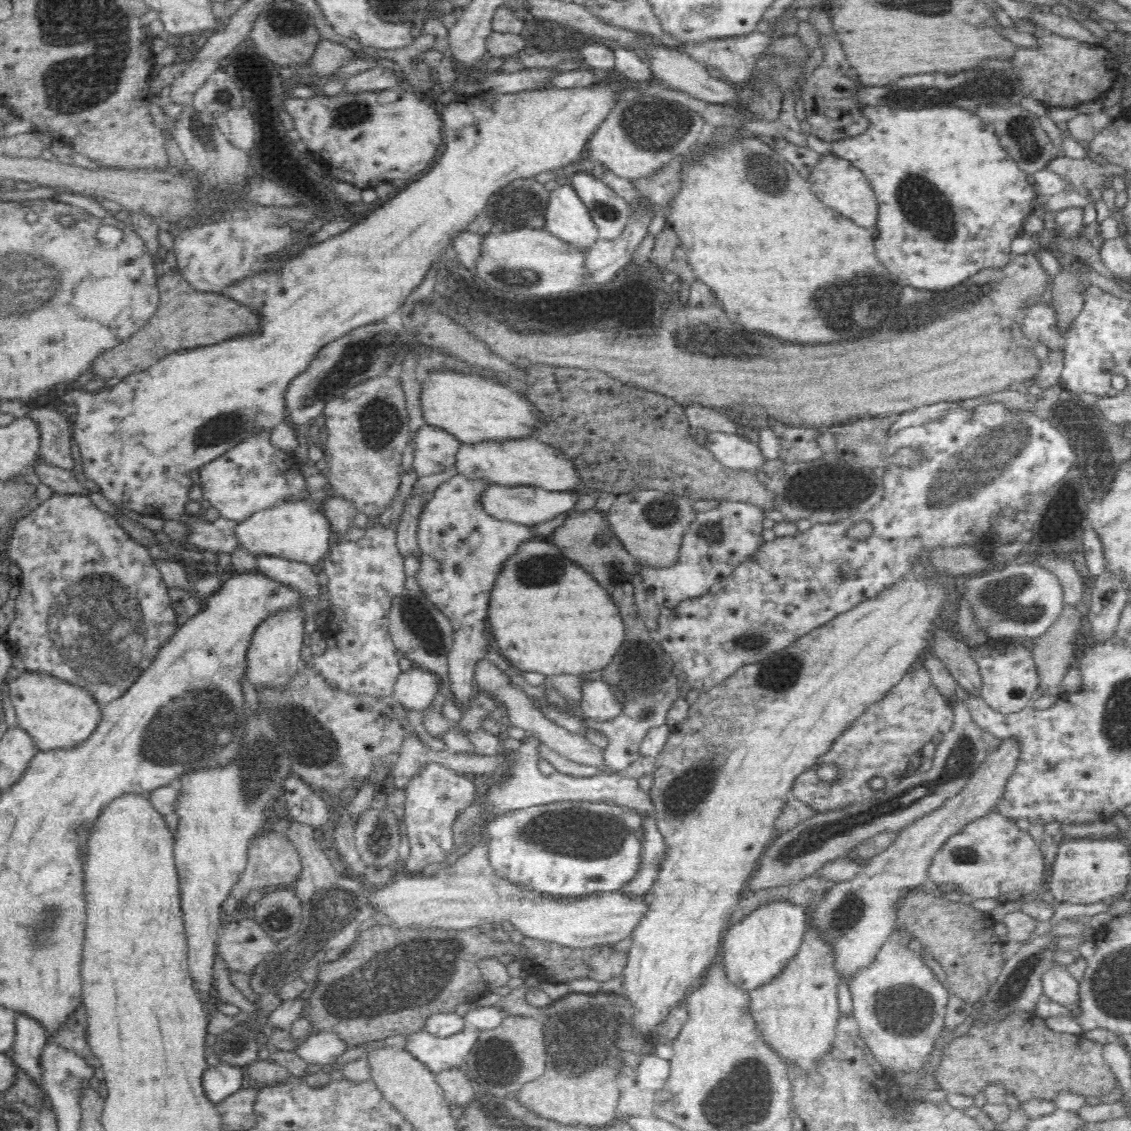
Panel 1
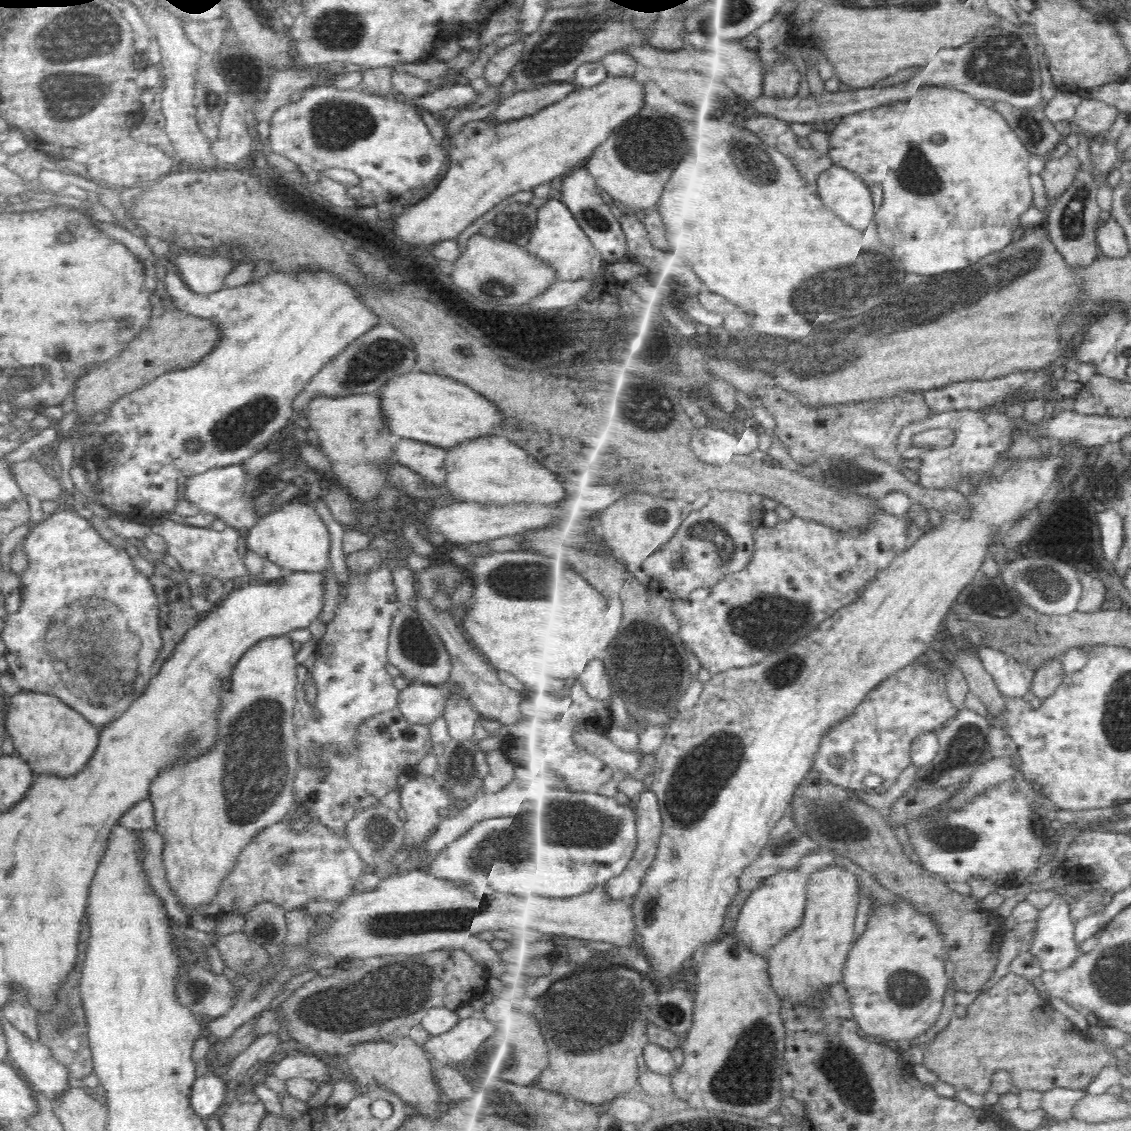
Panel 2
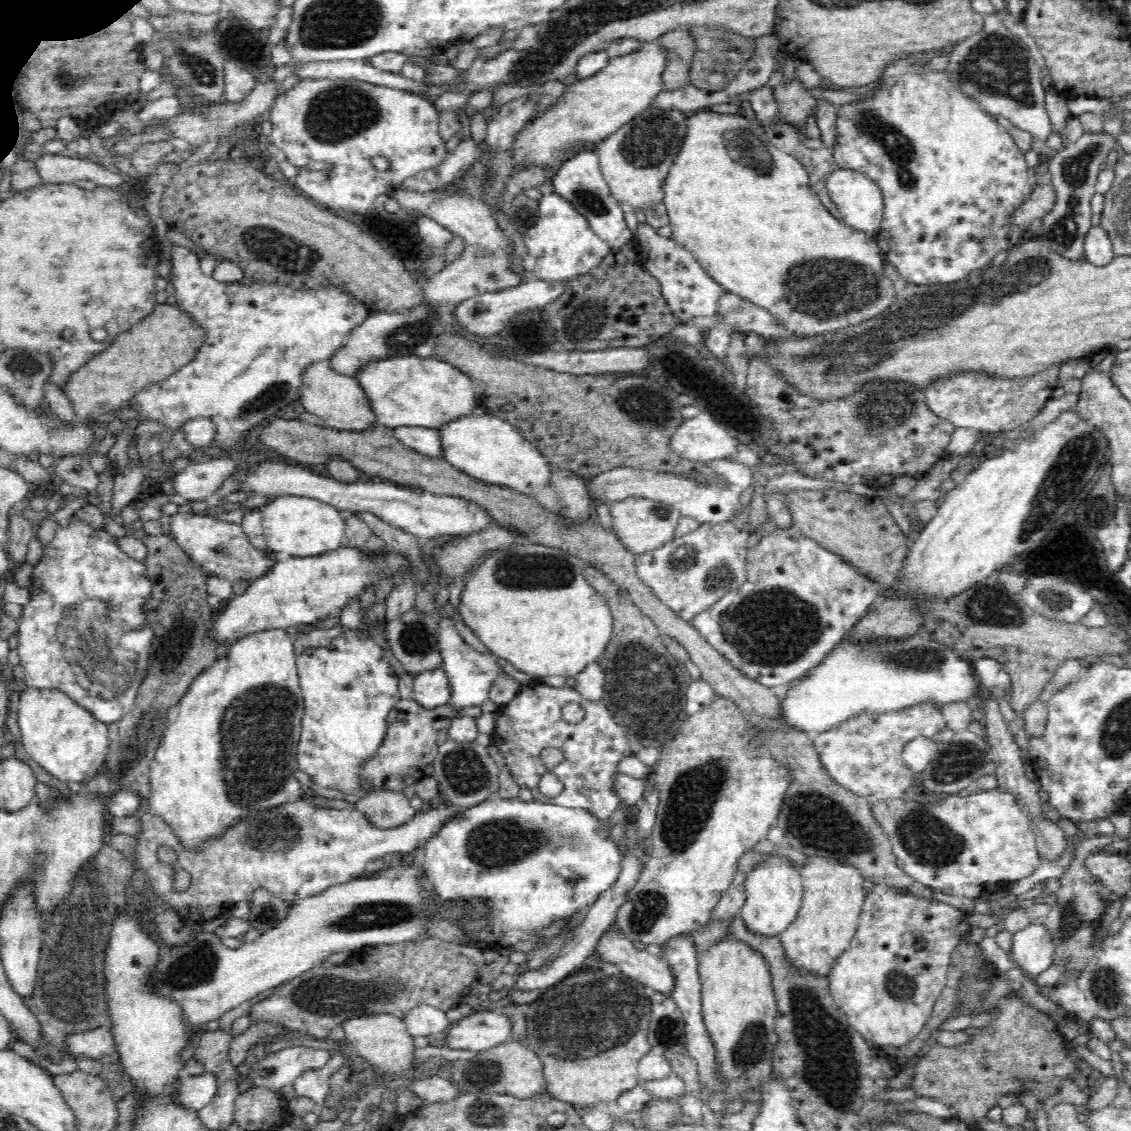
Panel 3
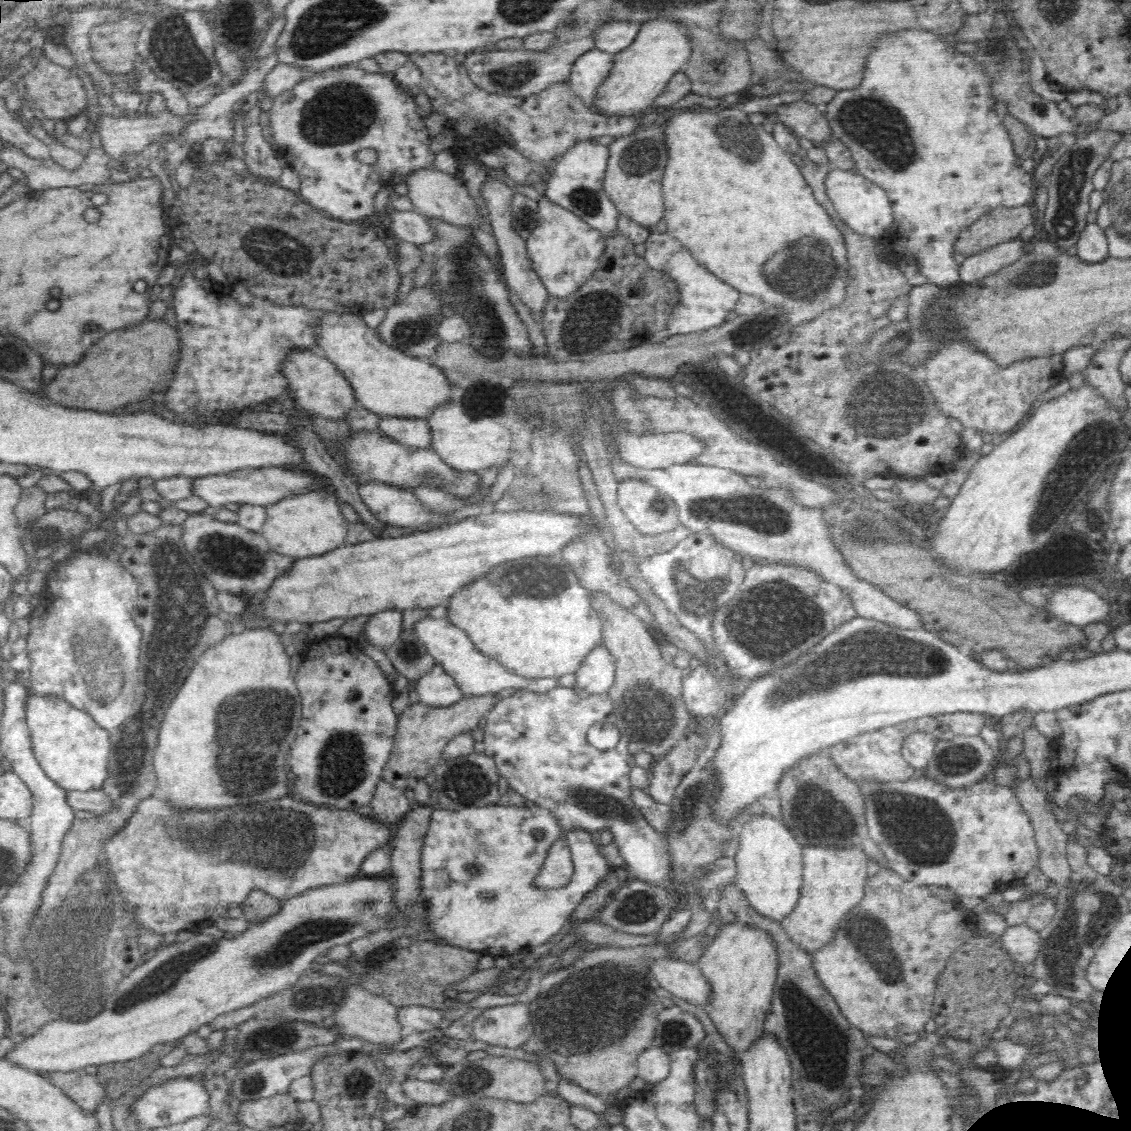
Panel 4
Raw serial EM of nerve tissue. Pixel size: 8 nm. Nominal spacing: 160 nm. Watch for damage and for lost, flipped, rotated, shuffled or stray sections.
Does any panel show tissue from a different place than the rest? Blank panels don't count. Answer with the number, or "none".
none

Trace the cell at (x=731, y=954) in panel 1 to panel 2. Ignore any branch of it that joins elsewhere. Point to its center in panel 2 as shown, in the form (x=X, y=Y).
(x=778, y=907)

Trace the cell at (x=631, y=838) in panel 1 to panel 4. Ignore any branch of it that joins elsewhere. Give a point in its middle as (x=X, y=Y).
(x=492, y=849)

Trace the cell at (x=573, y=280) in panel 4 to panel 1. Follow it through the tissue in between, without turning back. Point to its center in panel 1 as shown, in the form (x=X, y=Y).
(x=567, y=218)

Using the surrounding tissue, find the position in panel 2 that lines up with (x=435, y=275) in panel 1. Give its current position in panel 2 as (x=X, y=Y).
(x=430, y=287)

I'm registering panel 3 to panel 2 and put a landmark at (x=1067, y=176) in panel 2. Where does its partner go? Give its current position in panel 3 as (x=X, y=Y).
(x=1062, y=188)

